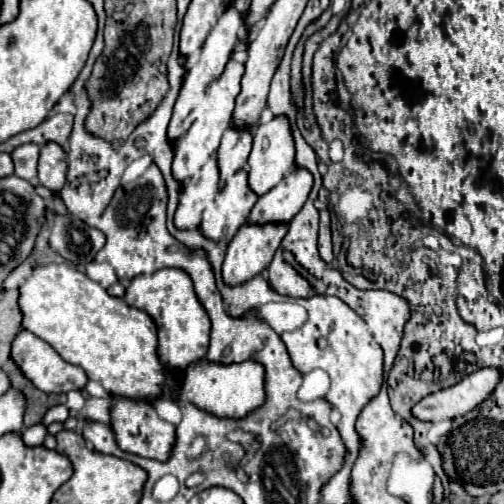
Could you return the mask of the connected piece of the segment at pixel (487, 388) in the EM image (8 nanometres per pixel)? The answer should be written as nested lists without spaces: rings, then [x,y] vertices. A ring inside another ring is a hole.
[[[481,368],[471,376],[465,376],[455,386],[423,398],[413,408],[413,416],[425,422],[453,420],[457,416],[471,412],[483,400],[487,400],[499,382],[501,382],[501,370]]]

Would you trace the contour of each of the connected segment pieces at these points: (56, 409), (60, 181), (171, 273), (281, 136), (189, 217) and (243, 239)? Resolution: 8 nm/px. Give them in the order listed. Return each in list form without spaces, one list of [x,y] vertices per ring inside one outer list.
[[[53,406],[47,414],[45,414],[45,418],[43,418],[43,424],[45,426],[49,426],[51,422],[65,422],[69,418],[69,408],[67,406]]]
[[[55,142],[45,144],[41,148],[41,156],[39,156],[37,182],[53,192],[59,192],[67,182],[65,174],[67,174],[67,162],[65,162],[63,148]]]
[[[163,268],[155,274],[135,276],[123,298],[129,306],[145,310],[157,324],[159,330],[159,356],[165,366],[183,372],[191,362],[205,358],[211,334],[211,320],[203,304],[199,302],[193,282],[185,270]]]
[[[275,116],[267,124],[259,124],[253,132],[253,150],[249,156],[249,186],[259,196],[263,196],[267,190],[279,184],[279,180],[295,166],[295,140],[291,134],[289,118],[287,116]]]
[[[209,158],[199,174],[183,184],[179,206],[175,212],[177,228],[197,228],[203,210],[219,192],[219,166],[217,158]]]
[[[267,222],[267,224],[243,224],[237,234],[233,236],[233,240],[227,246],[225,252],[225,262],[223,262],[223,278],[227,284],[239,284],[245,282],[247,278],[253,278],[255,274],[263,272],[269,264],[271,258],[275,254],[275,250],[279,248],[283,236],[287,234],[289,224],[285,222]]]

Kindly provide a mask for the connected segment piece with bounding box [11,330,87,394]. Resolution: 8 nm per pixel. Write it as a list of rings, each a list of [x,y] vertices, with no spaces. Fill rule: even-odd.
[[[21,330],[13,342],[13,350],[11,350],[11,358],[21,366],[23,374],[43,392],[69,392],[69,390],[83,390],[87,384],[87,376],[85,372],[75,366],[65,362],[51,344],[47,344],[45,340],[41,340],[39,336],[35,336],[29,330]]]

